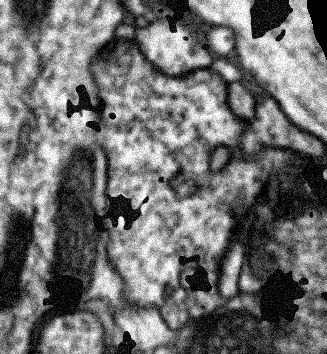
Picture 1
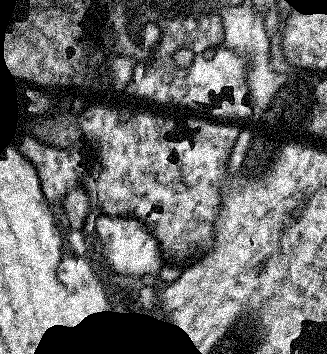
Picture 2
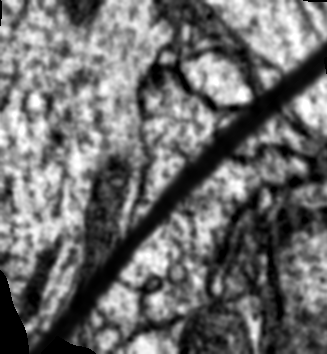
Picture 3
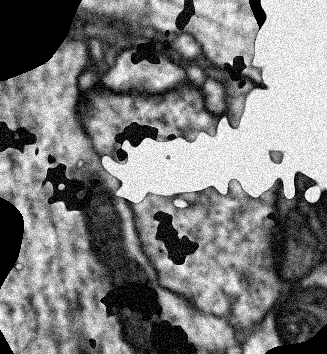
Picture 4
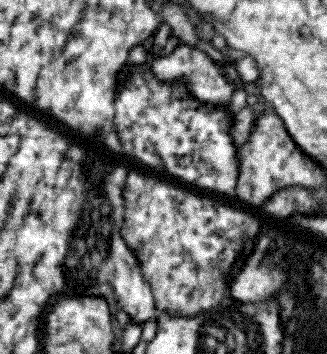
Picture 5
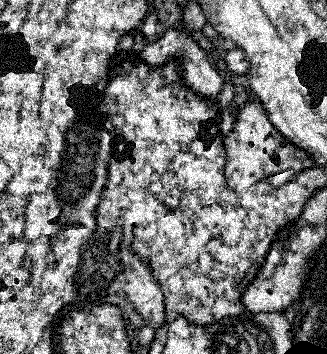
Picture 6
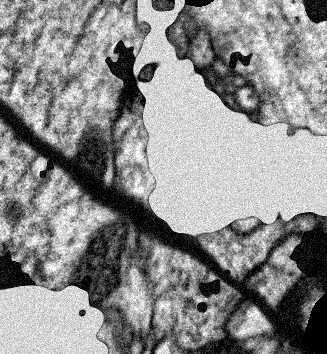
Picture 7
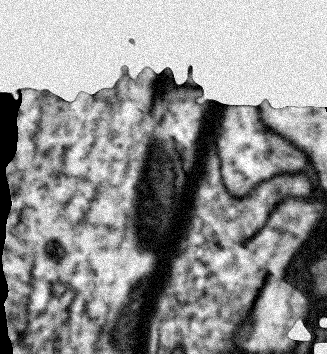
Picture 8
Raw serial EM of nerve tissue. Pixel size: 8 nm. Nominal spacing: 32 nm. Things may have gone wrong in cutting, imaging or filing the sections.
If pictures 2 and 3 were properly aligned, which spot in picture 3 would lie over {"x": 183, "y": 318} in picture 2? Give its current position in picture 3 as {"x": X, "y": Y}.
{"x": 142, "y": 16}

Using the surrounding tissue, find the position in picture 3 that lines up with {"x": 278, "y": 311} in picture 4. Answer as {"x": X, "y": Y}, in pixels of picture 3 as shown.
{"x": 192, "y": 321}

